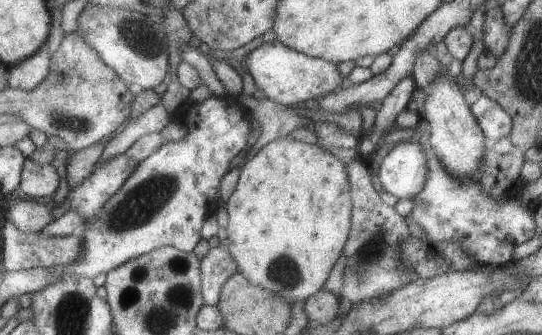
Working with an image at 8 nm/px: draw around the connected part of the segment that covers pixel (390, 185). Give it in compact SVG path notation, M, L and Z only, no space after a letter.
M402 141L383 157L376 176L384 192L412 199L423 188L427 173L423 146L418 141Z

